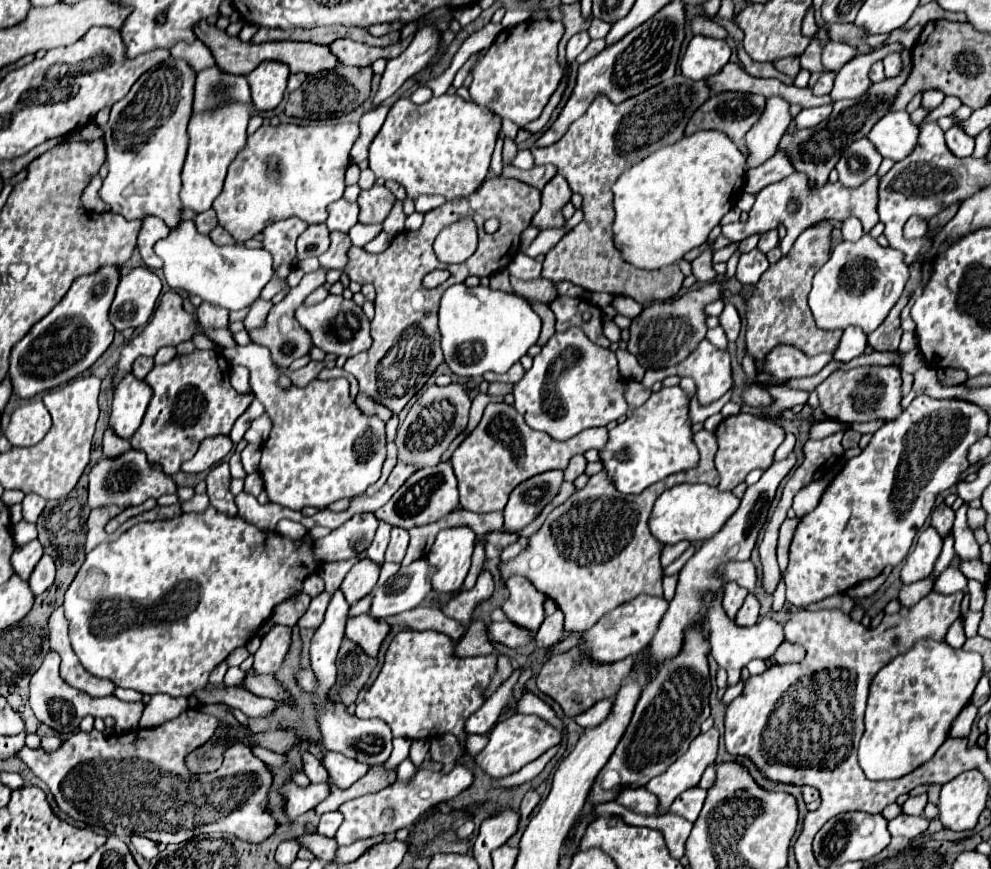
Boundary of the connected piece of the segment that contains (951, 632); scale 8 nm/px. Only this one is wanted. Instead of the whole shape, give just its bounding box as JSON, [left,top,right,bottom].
[944,619,966,649]

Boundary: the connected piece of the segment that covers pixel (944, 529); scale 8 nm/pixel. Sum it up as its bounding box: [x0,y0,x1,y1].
[930,503,954,539]

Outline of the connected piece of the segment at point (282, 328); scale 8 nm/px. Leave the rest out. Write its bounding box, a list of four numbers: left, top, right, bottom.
[248,269,328,367]

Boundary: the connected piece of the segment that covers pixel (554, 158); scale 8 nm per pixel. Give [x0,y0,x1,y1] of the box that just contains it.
[532,73,710,305]

